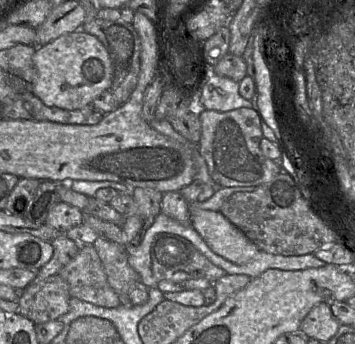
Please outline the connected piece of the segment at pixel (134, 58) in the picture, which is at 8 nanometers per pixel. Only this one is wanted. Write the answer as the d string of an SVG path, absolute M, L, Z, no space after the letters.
M100 18L85 22L81 29L84 32L97 37L107 50L112 63L113 74L110 92L116 103L118 105L123 105L129 100L138 81L141 58L141 41L139 34L134 29L132 23L127 23L123 20L109 21Z

